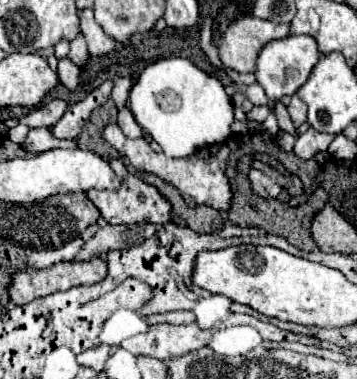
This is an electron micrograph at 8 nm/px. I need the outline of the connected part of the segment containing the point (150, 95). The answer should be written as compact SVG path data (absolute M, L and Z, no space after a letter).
M168 57L148 65L130 91L128 107L138 125L162 147L164 155L174 159L186 159L208 145L224 143L232 133L232 99L220 79L204 73L190 59Z

